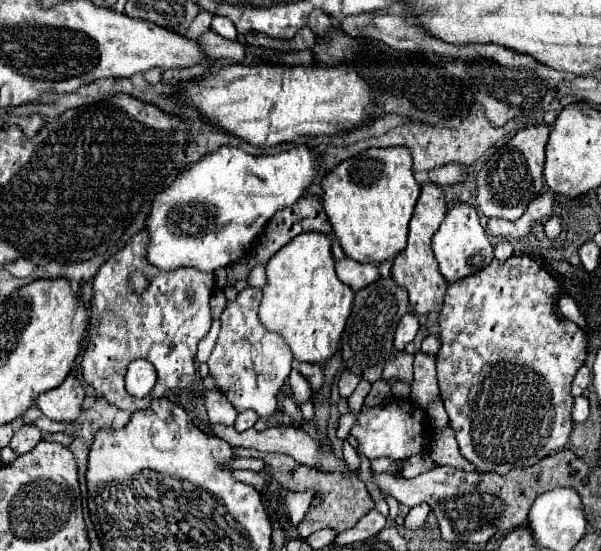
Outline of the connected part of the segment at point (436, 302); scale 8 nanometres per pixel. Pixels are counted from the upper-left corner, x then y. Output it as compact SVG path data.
M424 184L420 198L416 202L416 208L414 208L414 216L412 216L410 226L408 226L408 246L402 254L398 254L394 258L394 266L392 266L392 280L398 286L404 286L408 290L410 306L414 308L416 314L430 314L430 312L442 310L448 282L442 278L442 274L438 270L430 240L432 240L432 234L442 224L444 216L446 216L446 202L444 202L442 188L434 186L434 184Z

